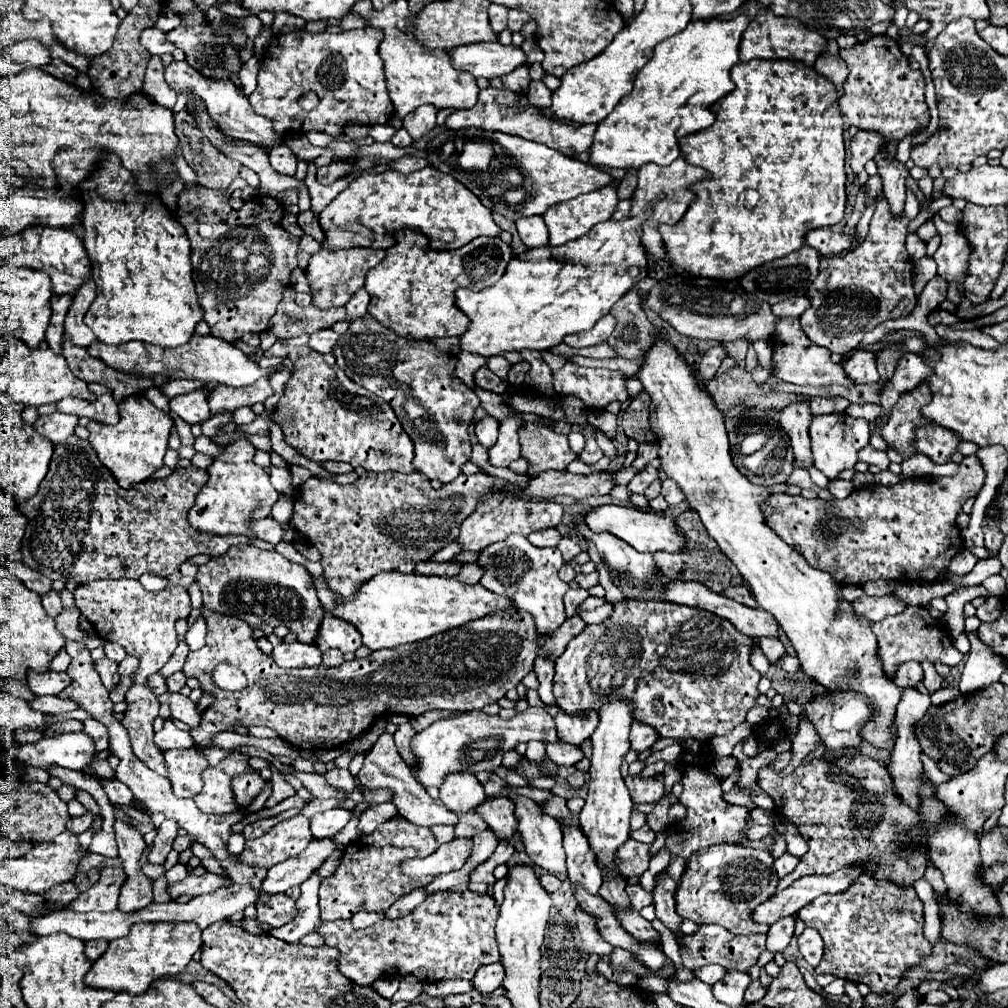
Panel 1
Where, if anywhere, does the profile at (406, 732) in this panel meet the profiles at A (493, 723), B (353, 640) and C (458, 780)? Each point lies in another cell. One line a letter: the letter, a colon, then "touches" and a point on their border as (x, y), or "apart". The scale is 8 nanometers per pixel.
A: touches (414, 752)
B: apart
C: apart

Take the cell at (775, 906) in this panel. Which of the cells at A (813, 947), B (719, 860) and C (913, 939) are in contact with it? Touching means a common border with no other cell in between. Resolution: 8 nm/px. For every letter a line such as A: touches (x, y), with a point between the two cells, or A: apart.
A: apart
B: touches (756, 907)
C: touches (829, 894)

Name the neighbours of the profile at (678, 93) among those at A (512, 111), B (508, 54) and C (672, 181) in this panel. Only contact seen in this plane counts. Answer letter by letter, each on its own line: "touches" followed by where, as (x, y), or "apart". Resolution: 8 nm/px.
A: touches (592, 137)
B: apart
C: touches (658, 165)

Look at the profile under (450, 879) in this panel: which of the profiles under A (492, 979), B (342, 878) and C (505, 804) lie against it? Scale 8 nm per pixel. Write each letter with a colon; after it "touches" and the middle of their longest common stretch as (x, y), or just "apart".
A: touches (483, 966)
B: touches (336, 919)
C: touches (494, 833)

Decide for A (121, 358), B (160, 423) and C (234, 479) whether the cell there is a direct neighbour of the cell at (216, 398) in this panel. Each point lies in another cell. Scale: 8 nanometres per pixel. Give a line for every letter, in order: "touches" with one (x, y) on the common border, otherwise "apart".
A: touches (241, 387)
B: apart
C: apart

